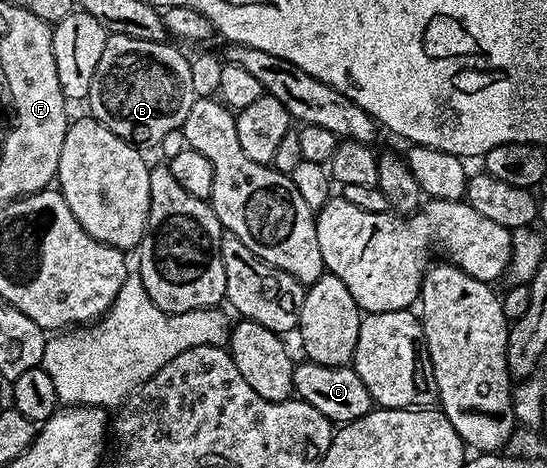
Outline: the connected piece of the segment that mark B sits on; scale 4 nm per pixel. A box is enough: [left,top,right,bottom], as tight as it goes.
[88,34,196,148]

